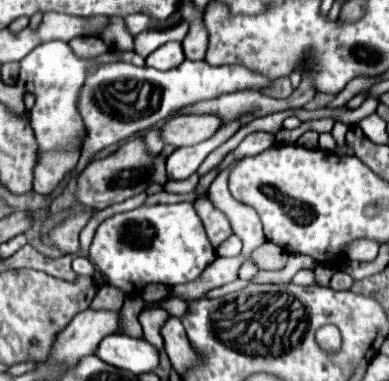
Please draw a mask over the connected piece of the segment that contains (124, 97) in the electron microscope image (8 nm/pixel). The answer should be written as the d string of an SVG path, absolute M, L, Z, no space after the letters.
M185 60L183 64L167 72L161 72L149 66L139 68L125 62L101 64L95 72L87 74L87 80L77 100L79 114L83 116L83 122L87 128L87 144L81 151L74 177L77 178L86 168L95 152L115 142L121 142L141 130L149 130L157 126L179 108L185 108L187 104L195 104L199 100L211 100L215 96L221 96L223 92L237 92L247 88L265 90L271 84L273 80L267 80L265 76L251 72L249 68L243 68L241 64L211 66L207 62Z

